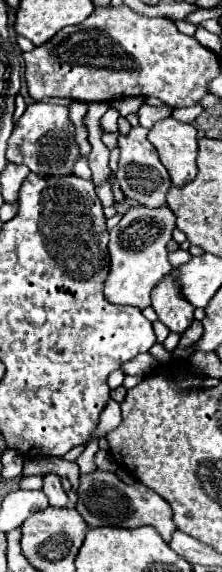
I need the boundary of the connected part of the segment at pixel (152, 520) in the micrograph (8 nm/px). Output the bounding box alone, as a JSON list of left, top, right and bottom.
[77,471,177,543]

